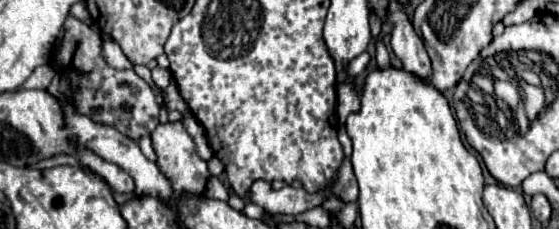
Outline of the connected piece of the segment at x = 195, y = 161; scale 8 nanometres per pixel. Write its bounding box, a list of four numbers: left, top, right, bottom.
[151,121,209,199]

